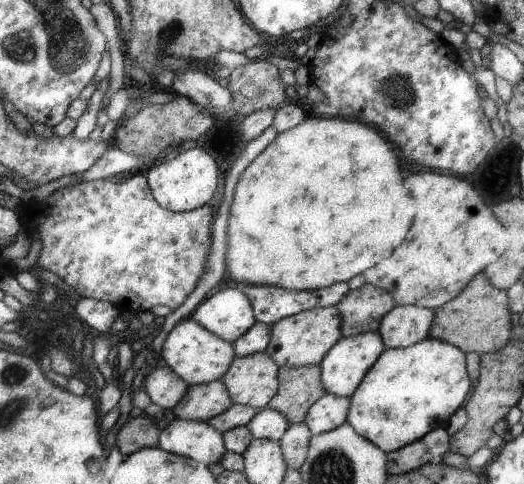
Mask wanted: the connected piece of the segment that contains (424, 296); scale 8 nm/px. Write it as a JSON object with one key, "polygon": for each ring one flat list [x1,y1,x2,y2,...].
{"polygon":[[435,170,416,172,406,180,406,184,410,184,410,192,414,192,414,198,418,200,414,228,410,228,410,236,402,242,394,256,366,270,363,276,366,282,391,292,398,305,418,305,437,311,460,295,479,272,495,263,506,252,506,226,496,218,480,192,458,175,440,174]]}

